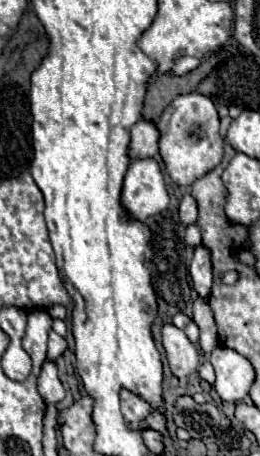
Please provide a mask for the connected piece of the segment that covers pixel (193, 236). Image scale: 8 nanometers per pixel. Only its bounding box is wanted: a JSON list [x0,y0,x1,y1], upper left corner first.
[185,223,201,247]

